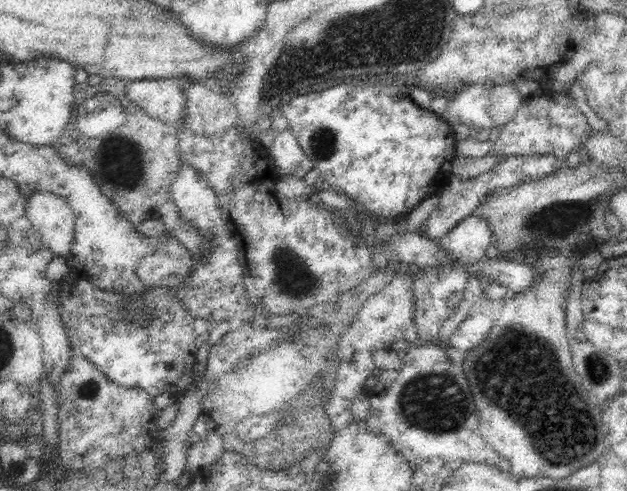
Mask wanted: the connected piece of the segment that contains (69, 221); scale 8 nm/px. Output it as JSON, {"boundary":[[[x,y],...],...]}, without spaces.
{"boundary":[[[32,190],[26,197],[26,217],[38,231],[43,246],[55,256],[70,257],[75,240],[75,216],[70,205],[51,192]]]}

